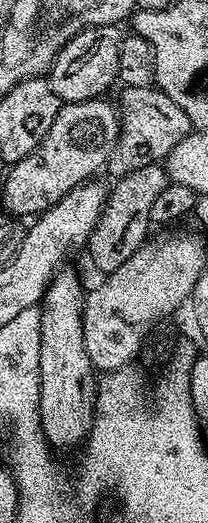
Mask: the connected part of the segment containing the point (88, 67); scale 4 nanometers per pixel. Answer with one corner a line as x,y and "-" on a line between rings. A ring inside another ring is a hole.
99,25
84,29
74,39
70,39
58,51
52,60
50,80
52,89
59,96
61,102
89,101
95,97
104,97
112,84
117,84
120,72
118,71
118,51
122,40
121,30
114,25

